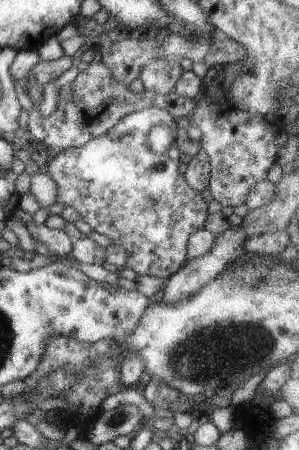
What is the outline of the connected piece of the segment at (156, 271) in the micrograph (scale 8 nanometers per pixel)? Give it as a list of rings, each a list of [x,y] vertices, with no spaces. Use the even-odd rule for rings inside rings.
[[[147,107],[120,118],[109,130],[89,139],[80,147],[60,149],[49,164],[43,166],[45,174],[56,184],[56,202],[74,208],[95,232],[105,234],[112,244],[126,250],[124,267],[157,278],[171,276],[179,270],[187,256],[186,244],[196,230],[205,228],[207,203],[200,192],[193,190],[179,174],[179,153],[175,144],[175,118],[166,110]]]

